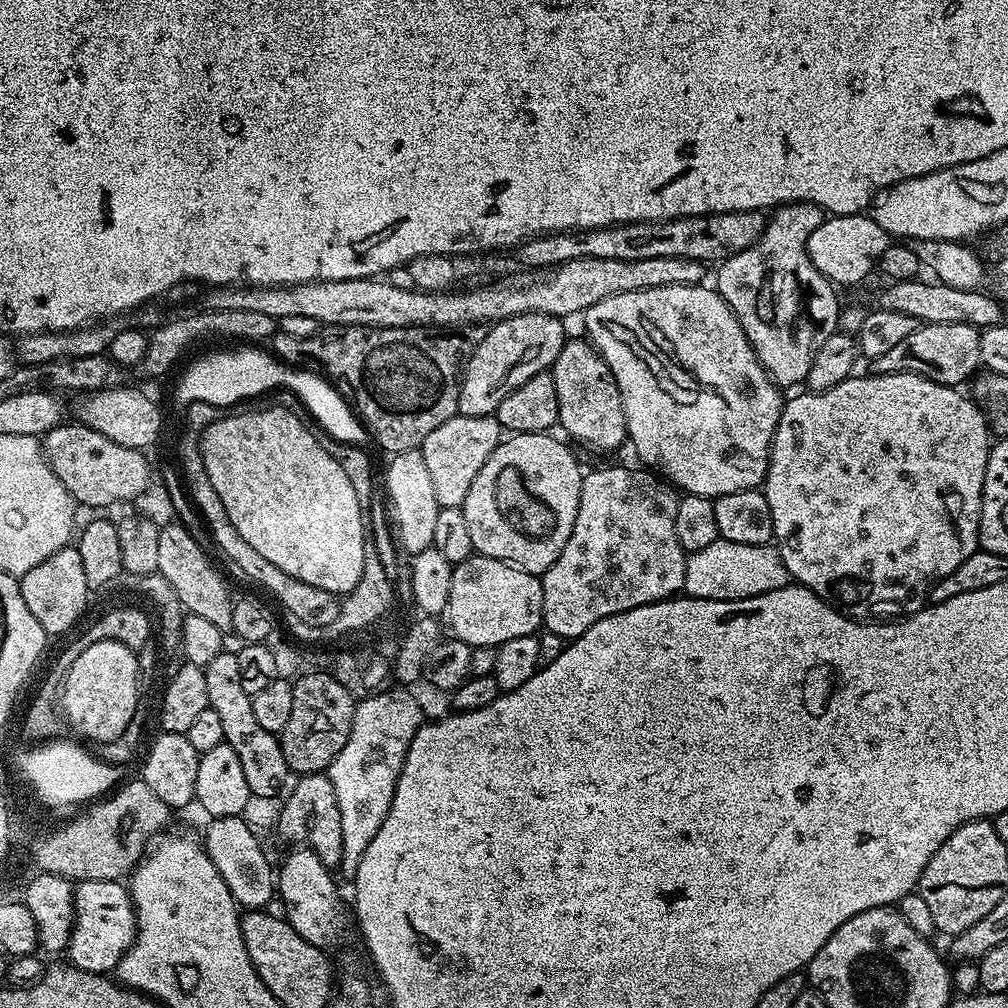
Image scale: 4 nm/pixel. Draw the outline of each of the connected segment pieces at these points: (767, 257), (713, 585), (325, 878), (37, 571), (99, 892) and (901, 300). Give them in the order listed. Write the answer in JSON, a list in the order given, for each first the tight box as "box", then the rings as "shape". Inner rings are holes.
[{"box":[714,200,842,390],"shape":[[[801,200],[795,204],[781,204],[767,217],[764,232],[754,246],[734,254],[717,267],[720,269],[714,281],[716,291],[732,307],[732,313],[738,318],[754,354],[760,359],[760,365],[767,370],[770,379],[784,390],[791,384],[803,385],[807,381],[814,354],[818,354],[826,338],[838,331],[842,303],[836,297],[837,289],[815,268],[807,253],[807,239],[825,219],[824,209],[816,204]]]},{"box":[683,540,790,600],"shape":[[[715,540],[706,550],[691,553],[686,559],[683,595],[693,600],[741,600],[784,588],[790,582],[780,549],[772,544],[742,546],[742,542]]]},{"box":[274,846,350,950],"shape":[[[296,846],[292,853],[280,864],[280,873],[274,876],[274,888],[278,900],[284,903],[282,915],[290,927],[298,930],[306,942],[316,948],[331,950],[344,936],[350,924],[350,912],[344,909],[344,900],[332,881],[329,865],[321,862],[307,846]]]},{"box":[19,546,90,638],"shape":[[[74,546],[58,550],[46,558],[46,562],[38,562],[34,570],[19,577],[19,582],[22,602],[26,602],[30,614],[38,618],[42,630],[52,638],[70,631],[79,622],[88,604],[90,589],[86,582],[86,570],[82,570],[82,554],[78,554]]]},{"box":[66,880,136,973],"shape":[[[81,880],[75,885],[74,895],[76,920],[66,949],[67,959],[78,970],[111,973],[136,940],[136,911],[129,889],[119,880]]]},{"box":[879,278,1002,330],"shape":[[[924,278],[897,280],[889,283],[887,285],[889,288],[880,296],[879,307],[894,310],[898,314],[910,314],[910,318],[925,324],[962,322],[983,330],[1001,323],[1002,304],[993,295],[986,296],[984,291],[979,289],[960,290],[939,282],[931,283],[927,284]]]}]

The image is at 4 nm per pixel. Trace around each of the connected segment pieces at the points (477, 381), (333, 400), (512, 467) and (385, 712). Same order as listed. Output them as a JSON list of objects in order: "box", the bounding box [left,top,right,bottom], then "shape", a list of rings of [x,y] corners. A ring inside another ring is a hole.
[{"box":[458,312,566,416],"shape":[[[531,312],[497,320],[485,331],[482,342],[468,360],[460,381],[458,413],[462,416],[491,416],[496,407],[534,374],[547,372],[562,350],[566,333],[563,319]]]},{"box":[174,346,370,447],"shape":[[[258,346],[235,348],[238,349],[206,354],[196,359],[183,372],[174,390],[174,396],[182,406],[199,403],[223,408],[283,387],[295,394],[324,428],[322,430],[325,435],[356,447],[365,447],[369,443],[370,437],[363,421],[356,415],[347,397],[341,395],[327,377],[306,368],[285,364],[273,353],[266,350],[264,352]]]},{"box":[463,432,584,574],"shape":[[[518,432],[501,439],[494,454],[490,454],[486,466],[482,466],[482,470],[478,470],[478,478],[474,478],[474,482],[470,486],[470,494],[466,494],[463,510],[466,514],[466,526],[470,530],[470,542],[473,549],[481,556],[501,560],[503,564],[512,564],[515,568],[522,569],[523,572],[543,574],[547,568],[554,566],[558,554],[562,554],[562,546],[566,546],[566,542],[570,538],[570,530],[574,530],[574,518],[578,514],[578,502],[583,481],[584,472],[582,467],[580,468],[579,462],[576,461],[575,454],[562,441],[555,440],[552,434],[548,432]]]},{"box":[326,686,426,882],"shape":[[[402,686],[390,689],[363,697],[357,703],[350,738],[346,746],[338,750],[338,758],[334,758],[332,765],[326,769],[330,782],[334,782],[338,811],[342,813],[342,858],[338,871],[348,882],[355,881],[358,862],[362,854],[366,854],[370,838],[378,834],[390,810],[390,802],[404,769],[410,742],[426,722],[424,708],[411,693],[411,689]]]}]

